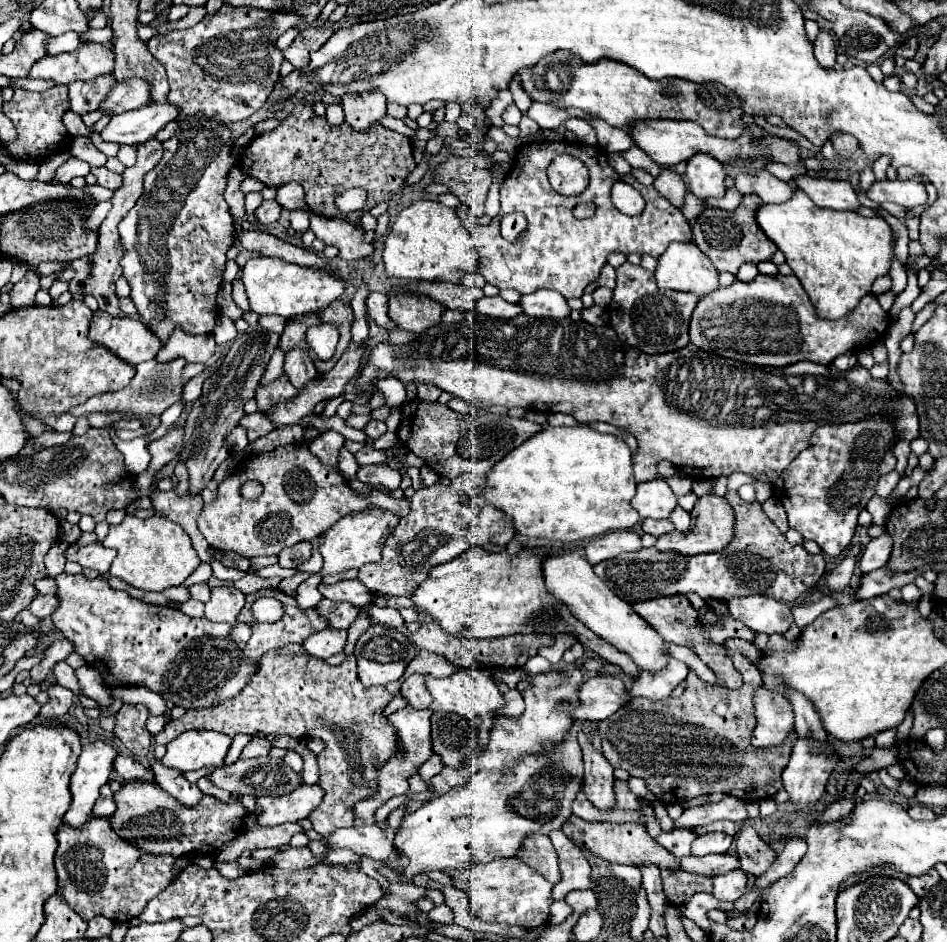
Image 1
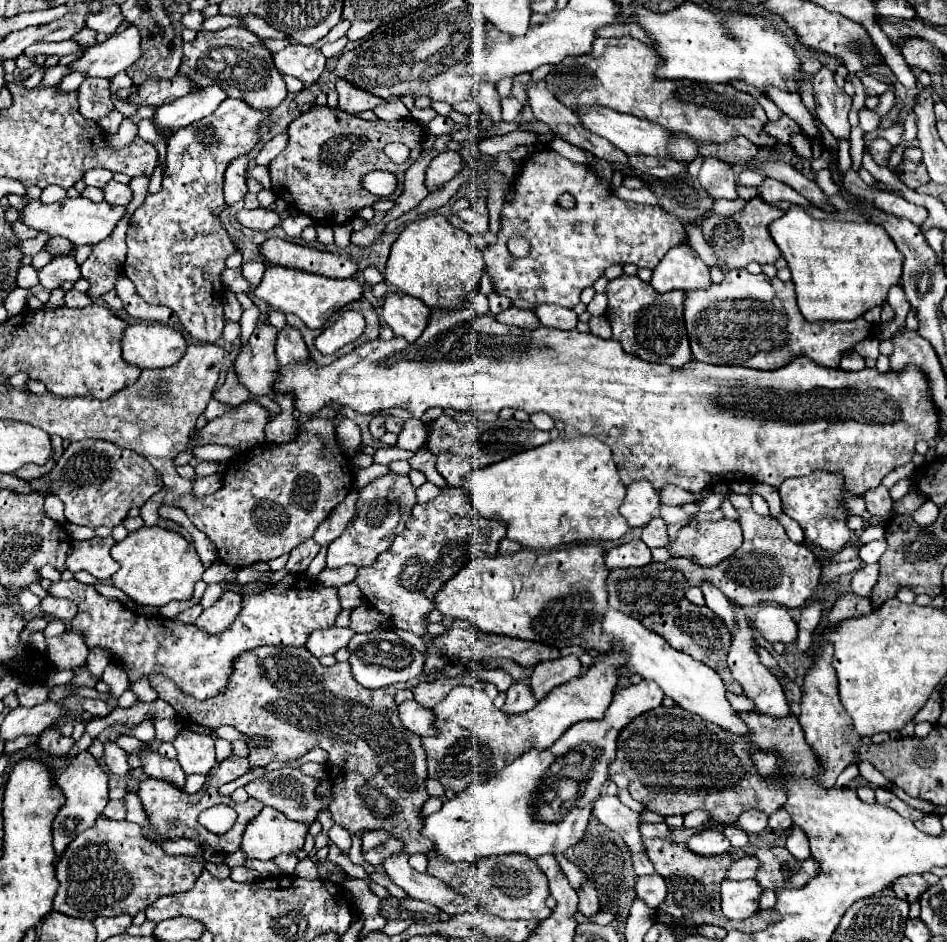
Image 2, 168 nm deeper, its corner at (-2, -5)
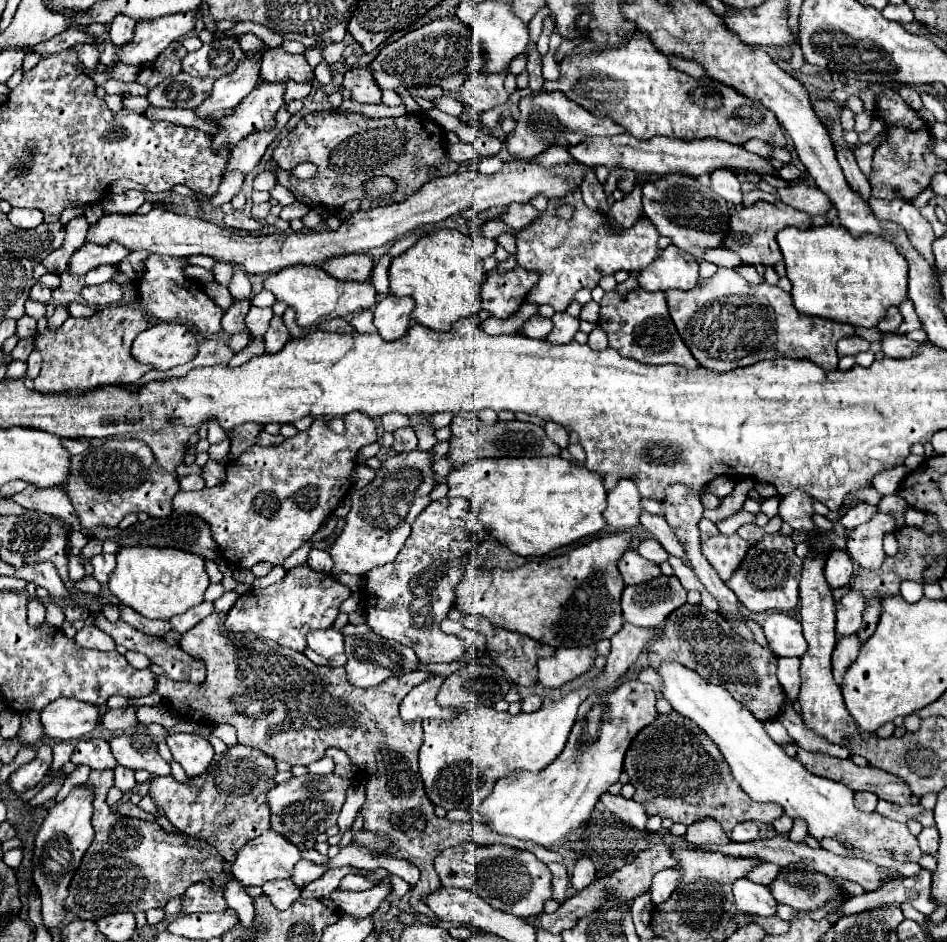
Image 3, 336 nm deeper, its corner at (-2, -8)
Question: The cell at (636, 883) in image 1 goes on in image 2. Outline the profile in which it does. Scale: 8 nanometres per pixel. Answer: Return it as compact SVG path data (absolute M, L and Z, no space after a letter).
M642 875L636 879L636 897L642 899L650 909L656 909L666 897L666 883L664 879L654 875Z

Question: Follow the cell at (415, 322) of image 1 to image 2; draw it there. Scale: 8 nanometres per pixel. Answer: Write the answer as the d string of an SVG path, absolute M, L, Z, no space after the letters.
M388 293L382 305L382 319L394 331L394 335L406 341L416 341L428 325L430 307L412 295Z

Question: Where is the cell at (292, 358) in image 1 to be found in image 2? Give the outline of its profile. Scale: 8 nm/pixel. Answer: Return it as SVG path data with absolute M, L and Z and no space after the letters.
M286 325L276 339L276 357L280 367L288 367L290 363L306 363L310 361L310 353L304 345L302 335L292 329L290 325Z

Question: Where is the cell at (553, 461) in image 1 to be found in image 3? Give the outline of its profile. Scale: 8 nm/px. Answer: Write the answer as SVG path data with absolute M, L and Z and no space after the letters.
M556 456L556 458L482 458L482 460L472 460L472 462L466 462L459 468L454 468L450 474L446 477L448 484L448 497L462 497L466 498L470 502L470 512L478 518L478 522L482 524L482 528L494 536L500 544L504 544L508 550L512 550L514 554L518 556L544 556L560 546L566 546L566 544L572 544L584 536L590 536L590 534L596 534L600 530L606 528L606 522L604 522L604 516L602 512L606 510L606 490L600 482L600 476L592 474L586 466L574 466L570 464L568 460L564 460L562 456Z

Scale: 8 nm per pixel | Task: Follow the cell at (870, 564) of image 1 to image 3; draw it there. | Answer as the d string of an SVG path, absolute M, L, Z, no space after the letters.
M850 590L840 602L836 602L836 638L852 636L862 624L864 596Z

